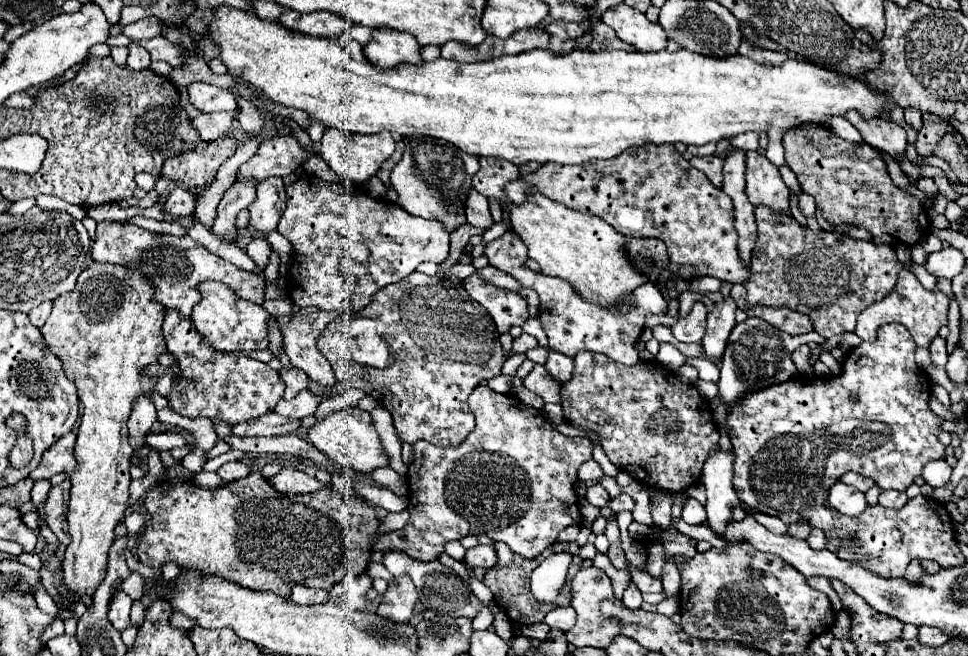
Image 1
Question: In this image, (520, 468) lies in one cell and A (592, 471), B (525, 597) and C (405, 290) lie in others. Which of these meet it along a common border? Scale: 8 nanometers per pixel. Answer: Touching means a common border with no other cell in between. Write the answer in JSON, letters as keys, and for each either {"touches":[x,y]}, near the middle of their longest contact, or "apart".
{"A":{"touches":[580,466]},"B":{"touches":[517,552]},"C":{"touches":[468,433]}}

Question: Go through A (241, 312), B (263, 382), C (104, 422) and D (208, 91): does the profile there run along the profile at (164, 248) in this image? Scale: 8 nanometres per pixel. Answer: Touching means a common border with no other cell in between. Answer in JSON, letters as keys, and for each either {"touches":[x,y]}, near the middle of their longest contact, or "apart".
{"A":{"touches":[227,287]},"B":{"touches":[178,312]},"C":{"touches":[139,271]},"D":"apart"}

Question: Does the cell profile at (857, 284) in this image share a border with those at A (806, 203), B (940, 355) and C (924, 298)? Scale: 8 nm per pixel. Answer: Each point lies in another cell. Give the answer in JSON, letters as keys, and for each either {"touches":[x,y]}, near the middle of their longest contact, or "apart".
{"A":{"touches":[814,230]},"B":"apart","C":{"touches":[879,300]}}

